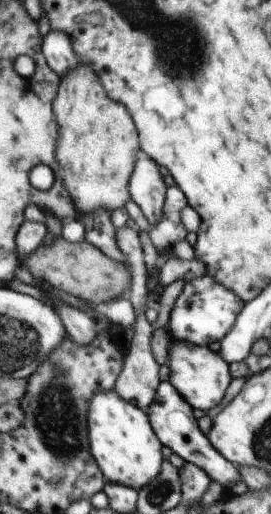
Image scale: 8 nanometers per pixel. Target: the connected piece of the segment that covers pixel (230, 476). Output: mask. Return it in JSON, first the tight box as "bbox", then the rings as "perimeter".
{"bbox":[146,381,241,488],"perimeter":[[[169,381],[160,382],[157,386],[152,404],[146,409],[151,421],[152,430],[155,431],[159,443],[170,449],[174,455],[180,457],[184,462],[199,468],[211,481],[226,488],[231,483],[241,481],[240,475],[234,464],[225,461],[207,441],[197,427],[193,410],[184,402],[184,399],[174,390]]]}

